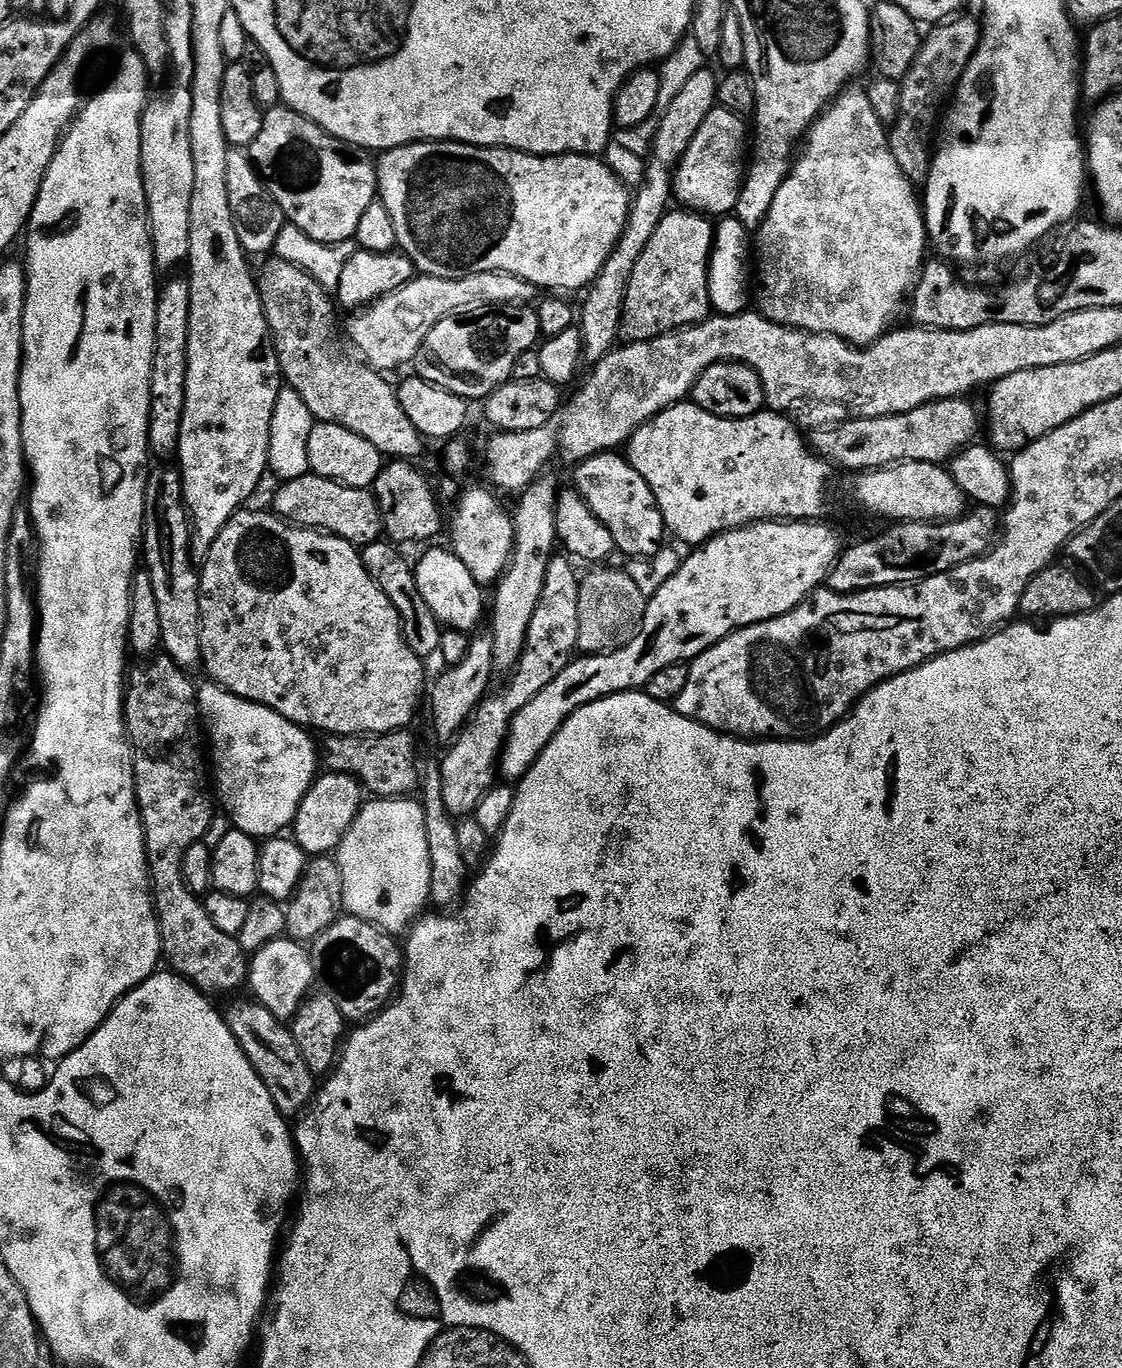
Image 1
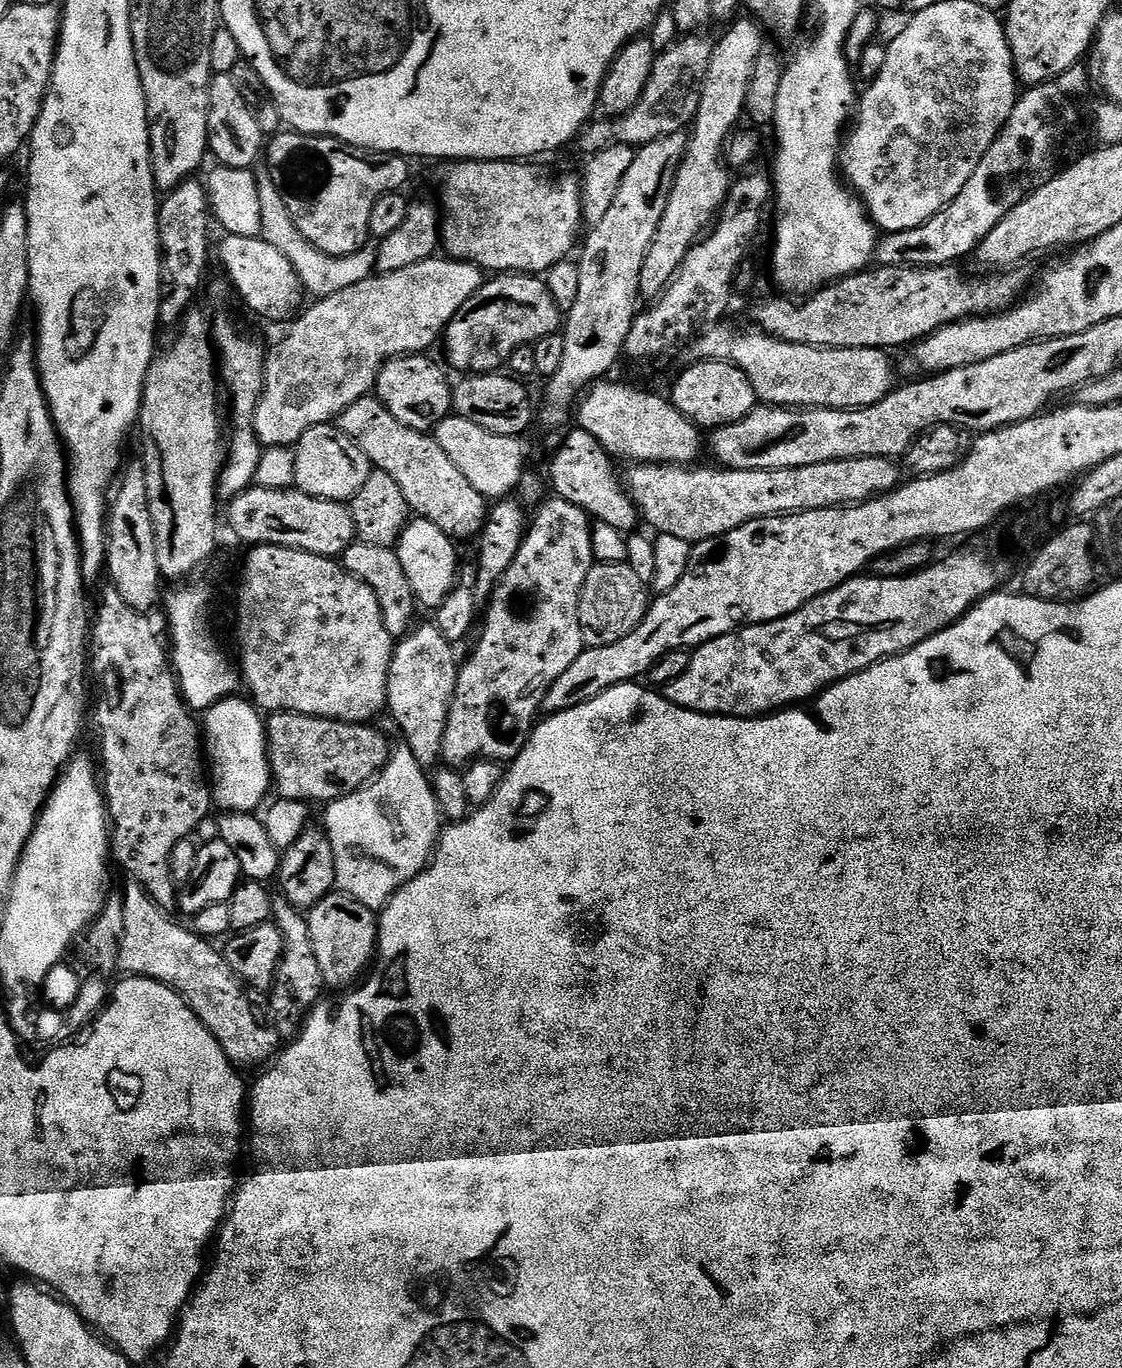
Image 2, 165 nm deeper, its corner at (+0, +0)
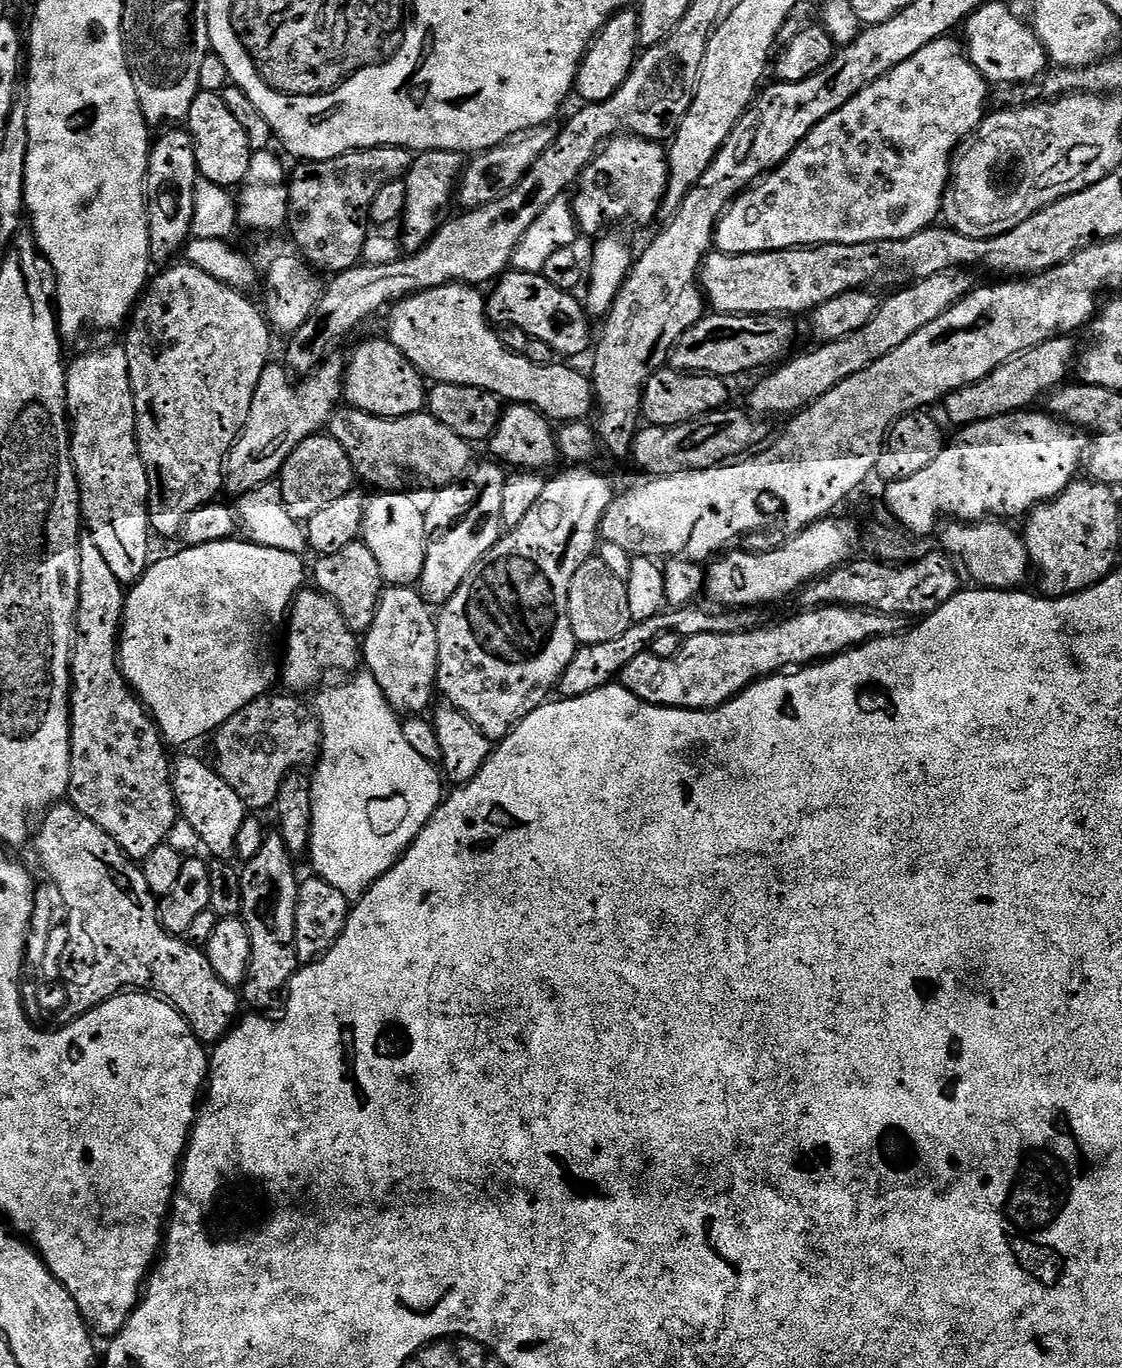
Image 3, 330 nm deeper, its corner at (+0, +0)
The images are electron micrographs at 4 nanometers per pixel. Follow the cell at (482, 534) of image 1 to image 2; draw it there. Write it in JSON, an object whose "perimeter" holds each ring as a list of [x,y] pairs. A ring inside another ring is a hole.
{"perimeter":[[[375,395],[364,396],[338,417],[338,427],[366,454],[368,463],[378,472],[390,474],[402,490],[409,513],[421,520],[434,522],[453,541],[479,537],[488,518],[489,501],[474,486],[470,486],[462,470],[450,462],[446,450],[438,446],[435,435],[419,432],[398,422]]]}

